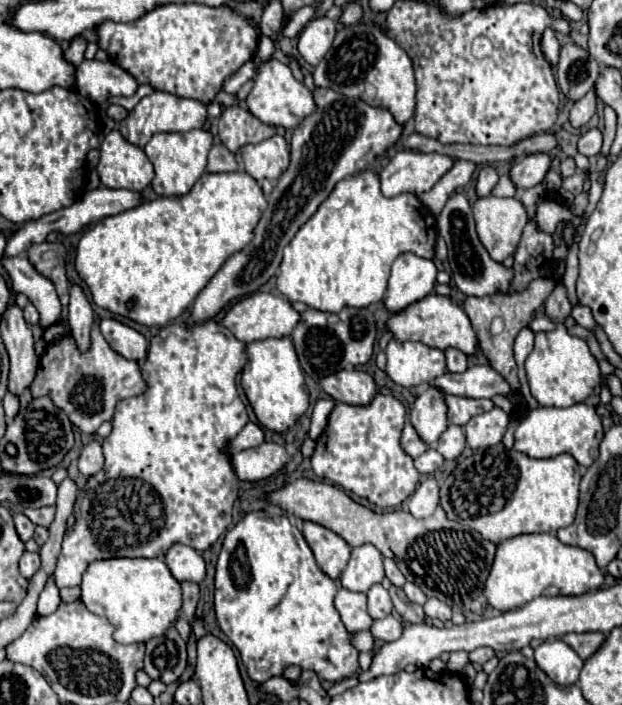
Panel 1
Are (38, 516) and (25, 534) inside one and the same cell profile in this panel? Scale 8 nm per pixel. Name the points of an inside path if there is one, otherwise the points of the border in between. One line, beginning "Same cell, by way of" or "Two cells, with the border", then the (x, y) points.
Two cells, with the border (20, 512), (22, 514), (25, 514), (36, 526)

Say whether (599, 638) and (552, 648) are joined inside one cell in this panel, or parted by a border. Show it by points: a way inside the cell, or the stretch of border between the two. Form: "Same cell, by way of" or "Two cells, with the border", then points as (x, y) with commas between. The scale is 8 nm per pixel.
Two cells, with the border (561, 638), (565, 643), (568, 643), (577, 652), (577, 655), (580, 655), (585, 660)

